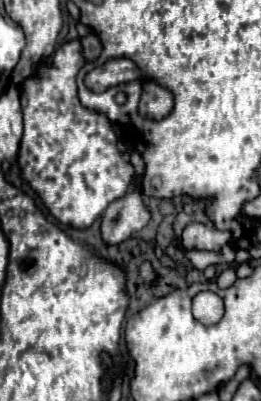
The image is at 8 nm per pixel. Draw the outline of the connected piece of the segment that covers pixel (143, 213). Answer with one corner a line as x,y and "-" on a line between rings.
128,192
118,202
112,202
102,218
102,242
116,246
124,242
132,232
142,230
150,220
150,212
142,202
140,192

